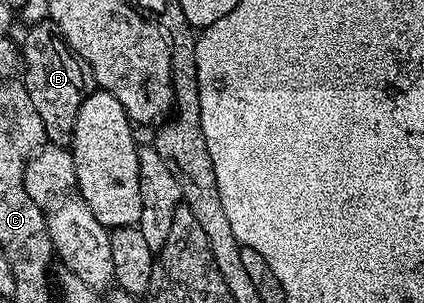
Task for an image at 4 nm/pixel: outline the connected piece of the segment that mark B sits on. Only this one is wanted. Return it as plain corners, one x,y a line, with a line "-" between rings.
40,20
28,30
31,31
24,36
23,46
21,42
21,66
27,69
21,81
27,87
29,100
33,100
33,108
37,108
41,116
46,141
52,146
70,147
77,112
96,89
95,77
91,66
68,48
54,22

